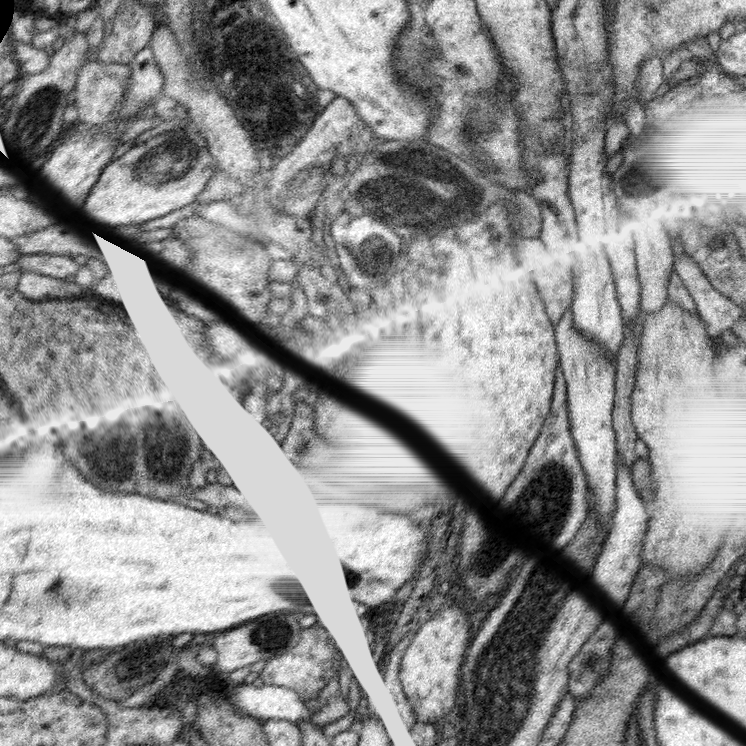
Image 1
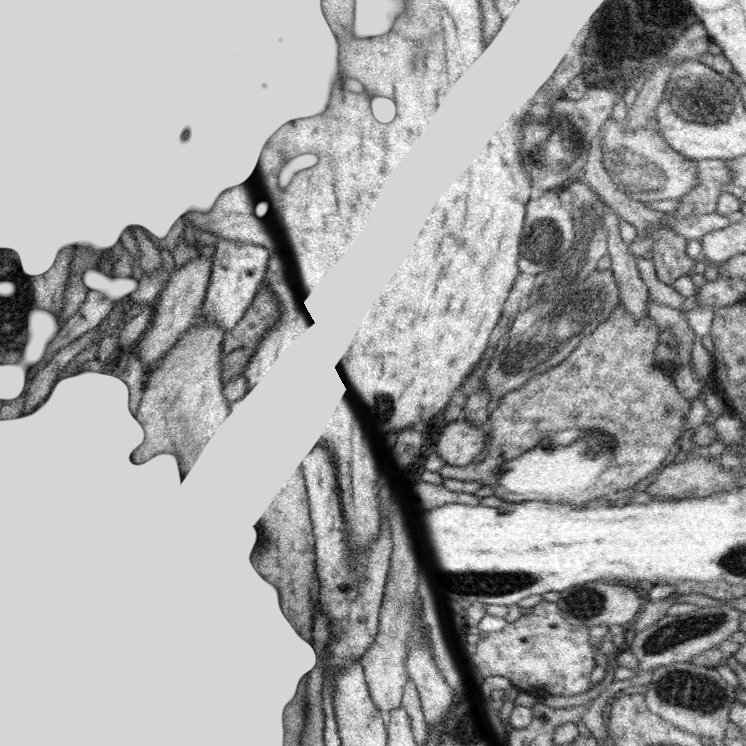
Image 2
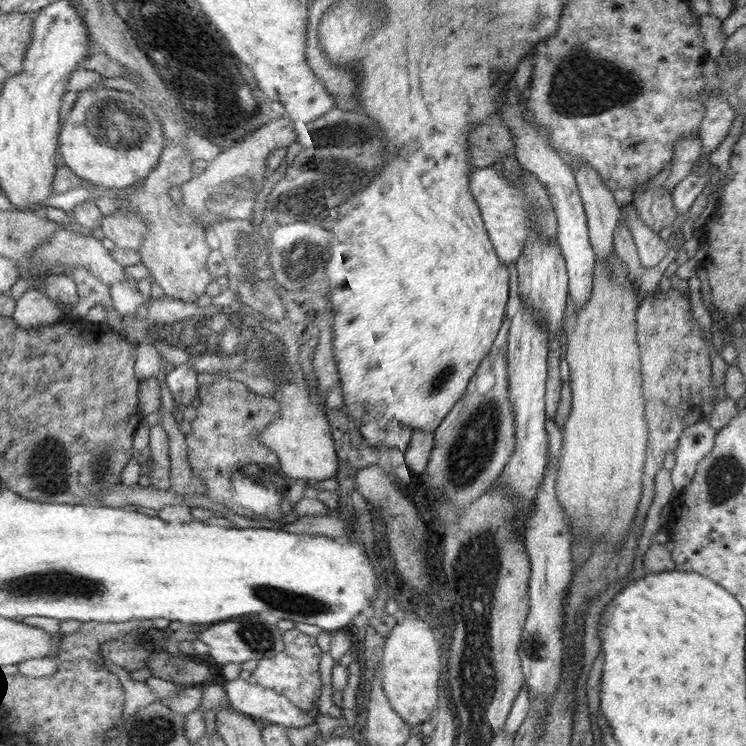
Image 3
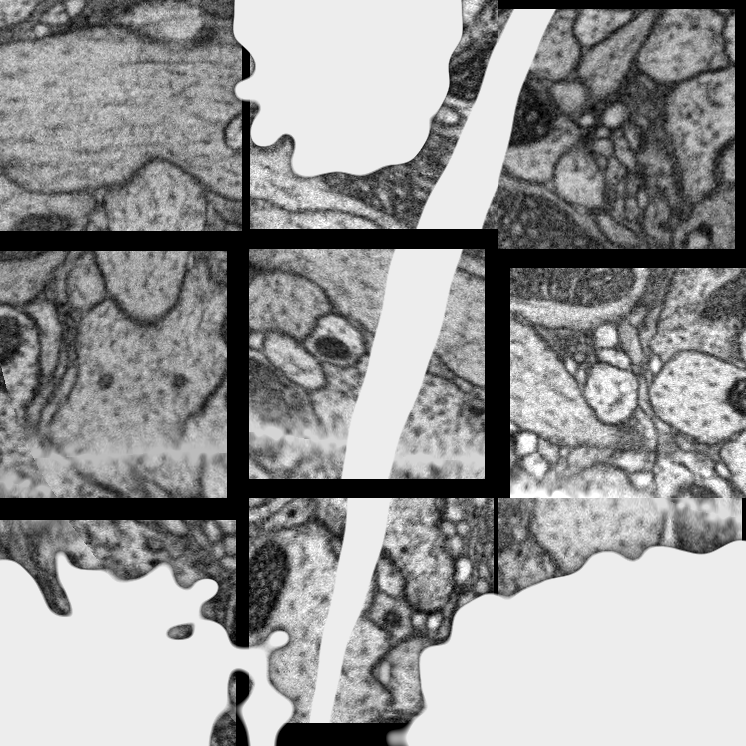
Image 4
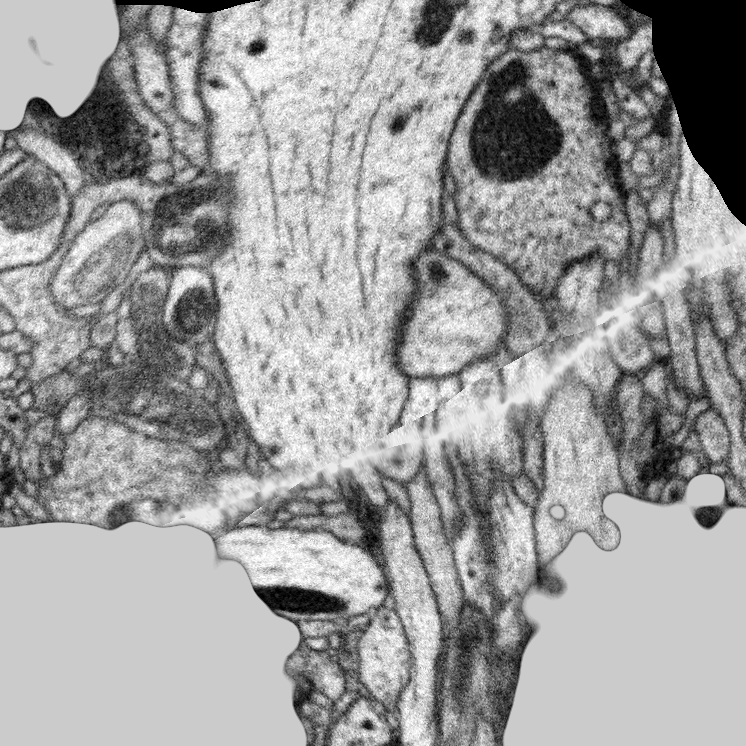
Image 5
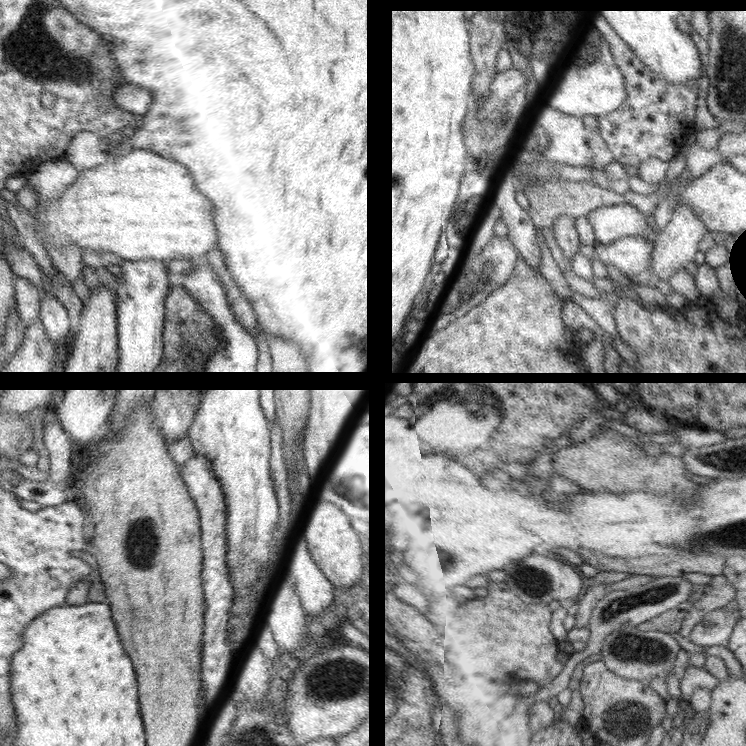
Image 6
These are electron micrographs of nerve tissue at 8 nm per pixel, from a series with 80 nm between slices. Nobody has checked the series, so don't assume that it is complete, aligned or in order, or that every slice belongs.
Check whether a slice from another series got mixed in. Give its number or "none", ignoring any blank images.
4

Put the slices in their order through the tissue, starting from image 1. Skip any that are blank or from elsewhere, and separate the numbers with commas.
1, 3, 5, 2, 6

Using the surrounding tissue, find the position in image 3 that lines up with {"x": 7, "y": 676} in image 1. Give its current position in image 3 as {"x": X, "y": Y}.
{"x": 23, "y": 643}

